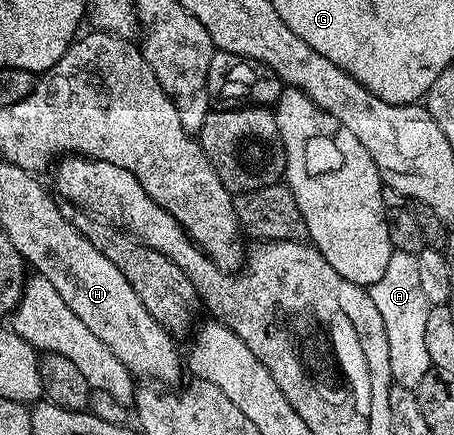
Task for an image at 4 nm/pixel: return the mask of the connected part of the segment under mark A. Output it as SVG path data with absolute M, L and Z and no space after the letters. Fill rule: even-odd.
M395 250L391 254L391 262L387 262L387 270L383 270L383 278L368 285L367 291L371 302L375 302L375 310L379 310L383 318L393 384L402 384L416 390L419 382L423 382L423 374L431 371L427 342L423 342L423 330L427 327L427 314L431 306L419 283L419 262L416 255Z

